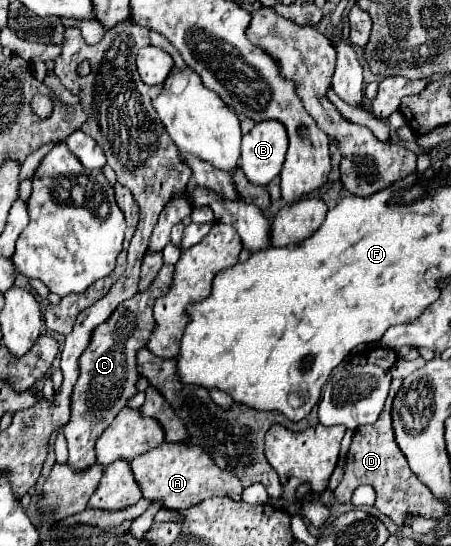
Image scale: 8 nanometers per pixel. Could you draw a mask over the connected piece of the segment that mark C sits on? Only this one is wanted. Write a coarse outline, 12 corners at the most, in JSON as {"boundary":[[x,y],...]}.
{"boundary":[[162,266],[122,302],[82,354],[64,426],[68,464],[94,464],[98,434],[136,394],[136,358],[152,306],[172,282]]}

